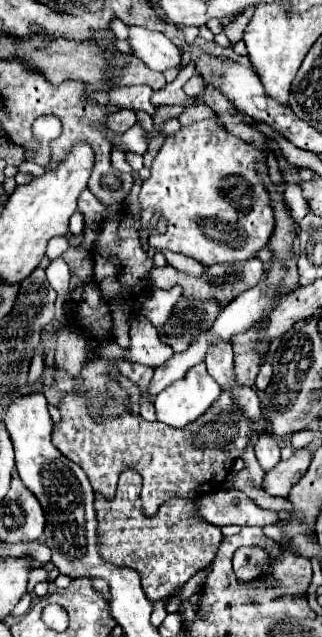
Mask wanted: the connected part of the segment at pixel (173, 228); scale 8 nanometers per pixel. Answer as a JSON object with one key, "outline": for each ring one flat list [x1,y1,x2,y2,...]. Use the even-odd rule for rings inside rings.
{"outline":[[216,119,196,121,182,127,178,133,168,135,152,163,152,175,142,183,142,191,138,195,142,209,154,207,156,213,168,221,166,233,148,235,148,245,152,249,188,255,206,267,216,263,240,263,256,257,256,253,270,241,274,233,274,209,270,207,270,193,262,177,258,177,258,167,264,163,264,151,260,153,260,149,242,141,240,137,226,135,226,131,218,127]]}

